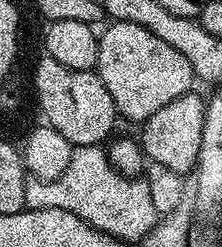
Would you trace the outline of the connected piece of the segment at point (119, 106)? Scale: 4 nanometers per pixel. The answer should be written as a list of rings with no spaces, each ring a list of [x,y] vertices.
[[[120,20],[108,23],[108,25],[108,28],[99,36],[97,71],[101,82],[105,82],[105,90],[109,90],[109,94],[113,98],[116,113],[122,119],[124,116],[127,120],[146,122],[153,114],[157,114],[157,110],[161,110],[161,106],[169,106],[169,102],[188,95],[192,91],[193,73],[185,54],[173,50],[173,46],[169,46],[169,42],[157,38],[157,34],[136,24]]]

